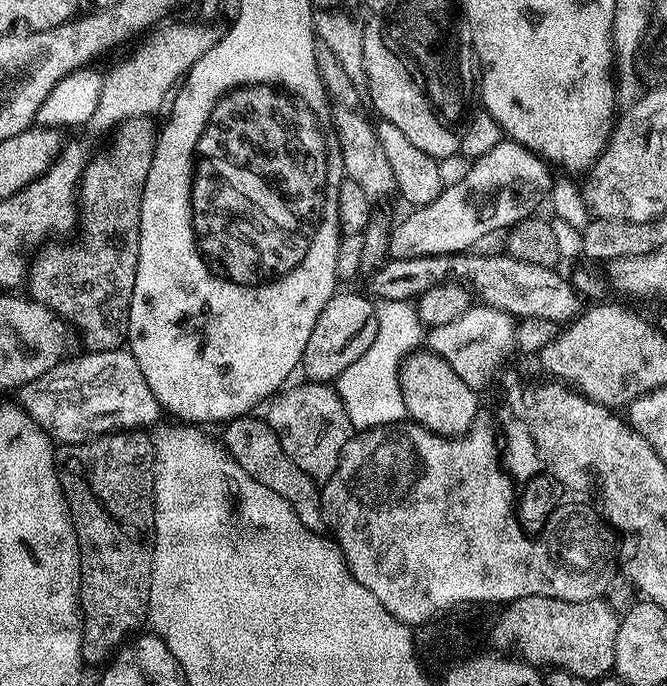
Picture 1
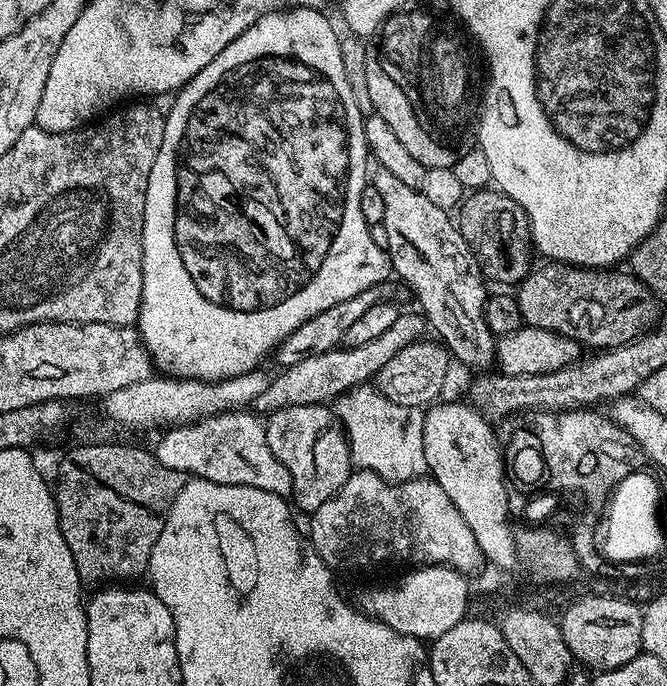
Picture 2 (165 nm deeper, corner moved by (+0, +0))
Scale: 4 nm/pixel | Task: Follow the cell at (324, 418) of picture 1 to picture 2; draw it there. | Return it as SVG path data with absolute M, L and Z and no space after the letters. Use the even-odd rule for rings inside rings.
M328 404L286 406L267 417L264 429L266 442L270 442L270 450L274 450L274 458L290 470L291 503L305 514L316 512L322 502L334 498L354 471L348 437Z

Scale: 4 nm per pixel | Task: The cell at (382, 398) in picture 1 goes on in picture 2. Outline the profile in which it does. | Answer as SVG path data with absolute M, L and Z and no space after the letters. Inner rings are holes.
M359 386L337 396L334 411L348 437L348 449L357 469L378 474L393 484L418 480L427 473L426 454L422 450L424 412L421 409L390 402L375 386Z

